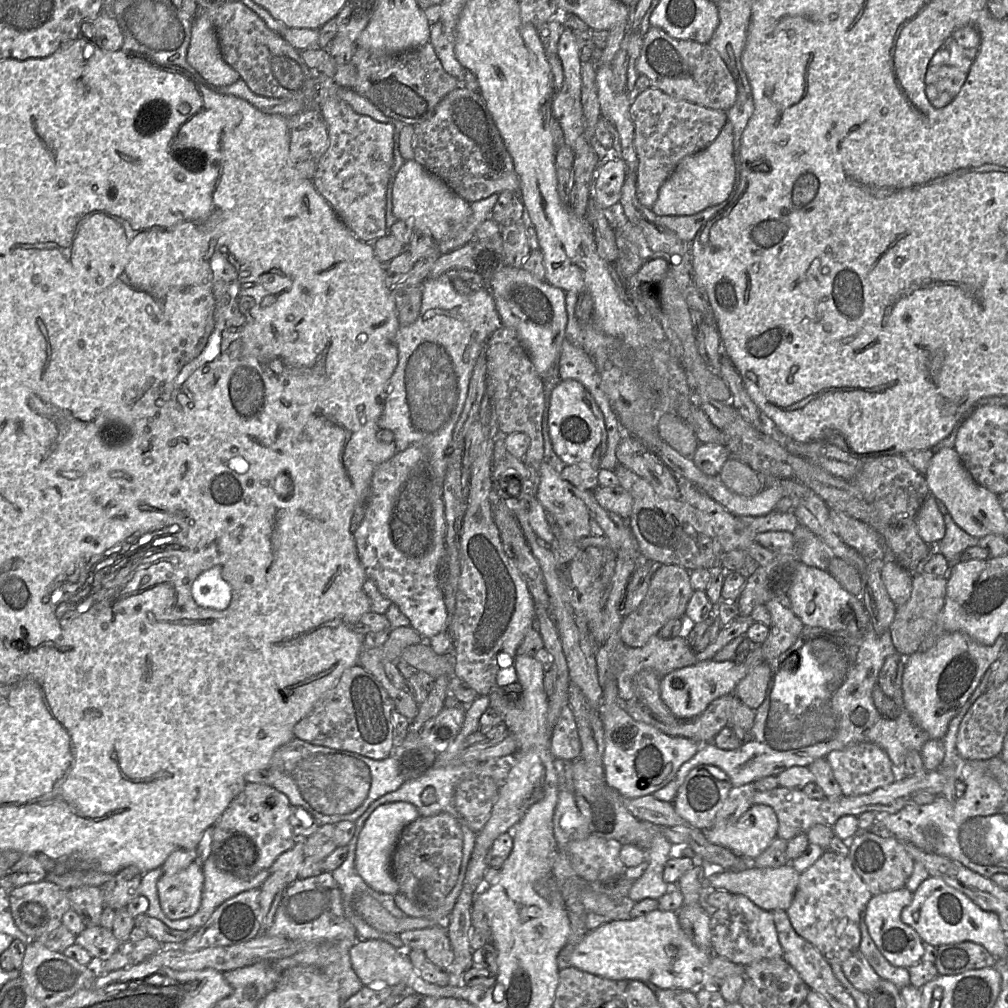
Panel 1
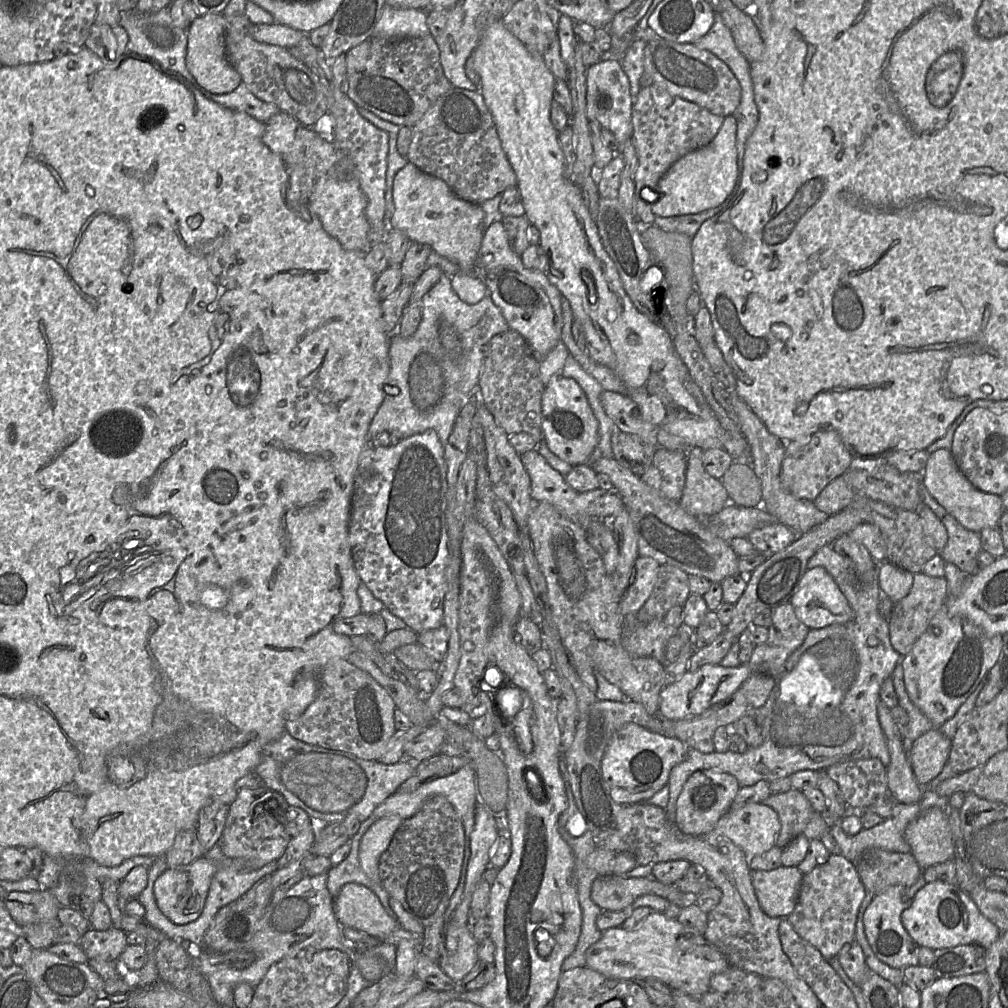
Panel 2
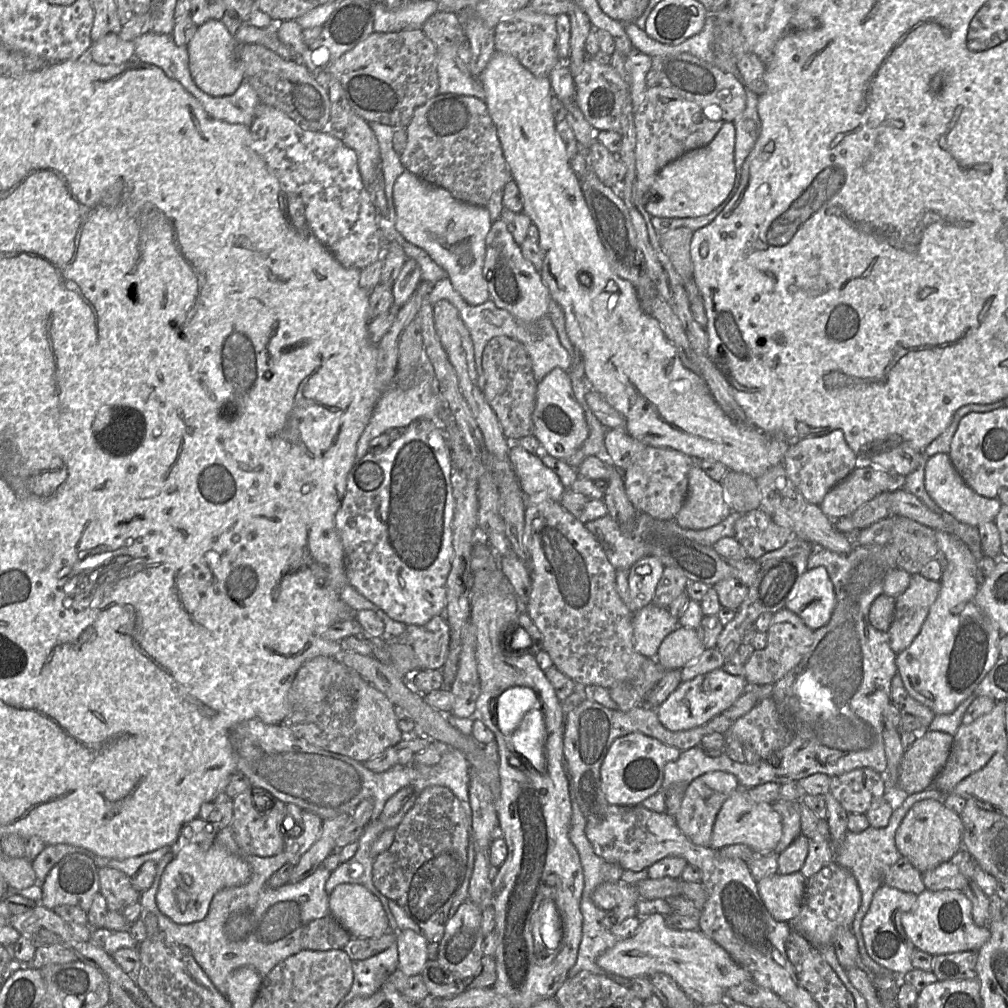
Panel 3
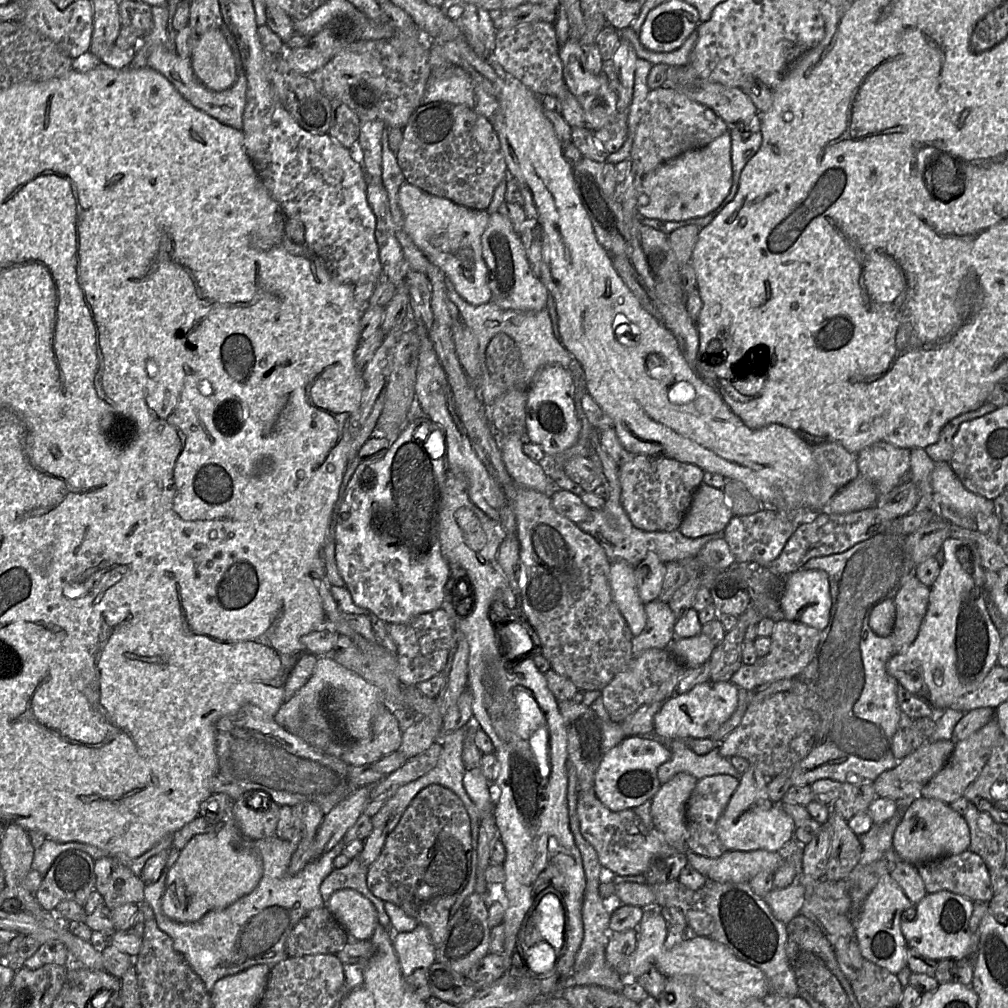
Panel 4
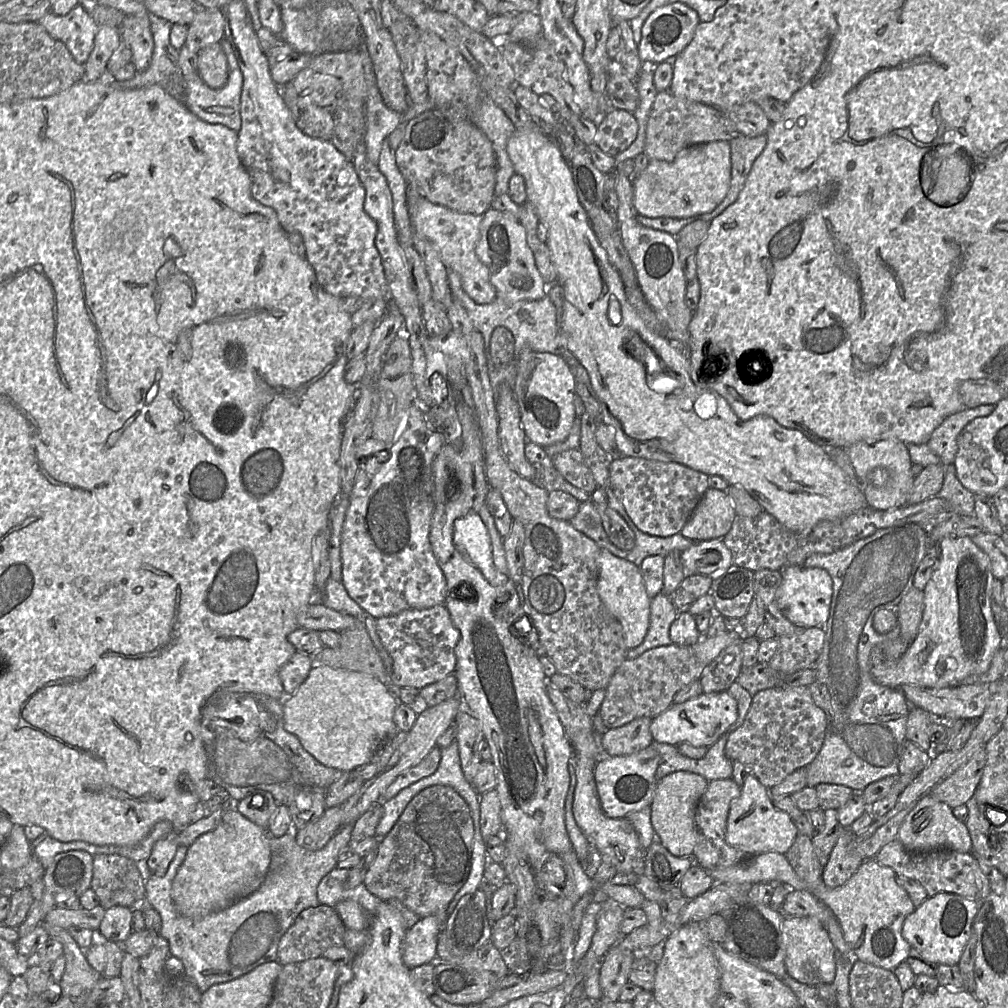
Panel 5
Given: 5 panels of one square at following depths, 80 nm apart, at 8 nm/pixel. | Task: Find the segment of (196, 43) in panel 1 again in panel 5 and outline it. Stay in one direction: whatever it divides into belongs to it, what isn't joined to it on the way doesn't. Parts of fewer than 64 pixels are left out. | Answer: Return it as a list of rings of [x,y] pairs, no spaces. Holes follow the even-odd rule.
[[[220,42],[211,44],[198,53],[198,74],[212,89],[222,88],[227,83],[227,56]]]

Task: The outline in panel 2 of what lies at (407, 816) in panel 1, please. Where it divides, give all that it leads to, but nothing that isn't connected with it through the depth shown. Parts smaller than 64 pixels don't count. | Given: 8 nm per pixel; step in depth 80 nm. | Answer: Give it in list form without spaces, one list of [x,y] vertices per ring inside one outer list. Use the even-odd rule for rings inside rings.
[[[391,815],[376,821],[363,835],[359,846],[360,865],[365,874],[381,884],[379,859],[390,845],[392,838],[404,820]]]

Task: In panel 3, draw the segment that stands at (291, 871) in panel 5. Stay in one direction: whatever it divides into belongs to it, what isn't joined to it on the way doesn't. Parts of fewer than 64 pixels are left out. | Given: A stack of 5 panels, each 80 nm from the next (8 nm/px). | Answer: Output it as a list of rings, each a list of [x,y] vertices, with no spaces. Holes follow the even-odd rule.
[[[231,827],[218,832],[214,842],[246,861],[251,868],[251,876],[243,885],[219,890],[213,896],[208,912],[202,920],[190,924],[177,924],[166,917],[157,906],[156,894],[161,875],[175,858],[171,850],[157,863],[154,882],[147,890],[141,892],[139,902],[145,911],[156,916],[160,930],[190,951],[215,988],[226,996],[226,980],[234,970],[253,967],[264,978],[279,962],[303,950],[301,939],[305,926],[312,920],[331,915],[329,895],[325,891],[331,871],[320,865],[311,875],[299,882],[267,888],[266,883],[270,876],[287,863],[284,851],[269,857],[246,854],[237,846]],[[238,910],[252,911],[252,926],[243,939],[231,941],[226,937],[224,927],[228,917]]]

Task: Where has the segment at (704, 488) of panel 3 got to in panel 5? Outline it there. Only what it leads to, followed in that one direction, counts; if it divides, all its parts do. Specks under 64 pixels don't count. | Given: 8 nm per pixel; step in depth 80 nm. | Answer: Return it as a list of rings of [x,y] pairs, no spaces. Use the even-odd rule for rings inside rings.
[[[708,488],[680,534],[692,541],[723,539],[736,517],[726,491]]]

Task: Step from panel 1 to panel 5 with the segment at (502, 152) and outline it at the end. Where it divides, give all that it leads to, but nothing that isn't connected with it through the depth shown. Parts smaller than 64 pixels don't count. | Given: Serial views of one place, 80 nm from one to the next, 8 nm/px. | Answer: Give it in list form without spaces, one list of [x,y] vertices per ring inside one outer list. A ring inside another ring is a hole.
[[[436,108],[408,123],[395,151],[396,164],[406,182],[429,202],[453,211],[483,215],[495,196],[496,158],[492,143],[471,120],[450,120]]]

